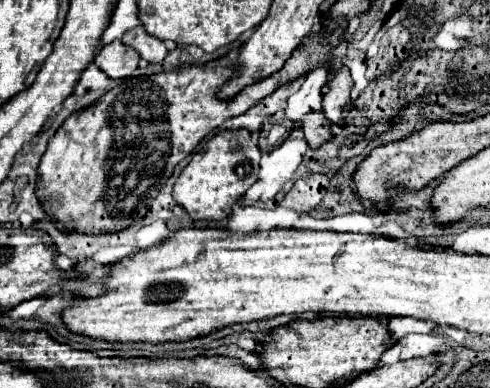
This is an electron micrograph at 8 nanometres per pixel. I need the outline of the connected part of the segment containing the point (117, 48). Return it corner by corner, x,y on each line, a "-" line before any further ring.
115,40
111,42
109,46
105,46
97,58
95,58
95,64
113,80
121,80
121,78
127,78
131,76
135,70
137,70
137,64
139,64
139,54
125,46
121,40

